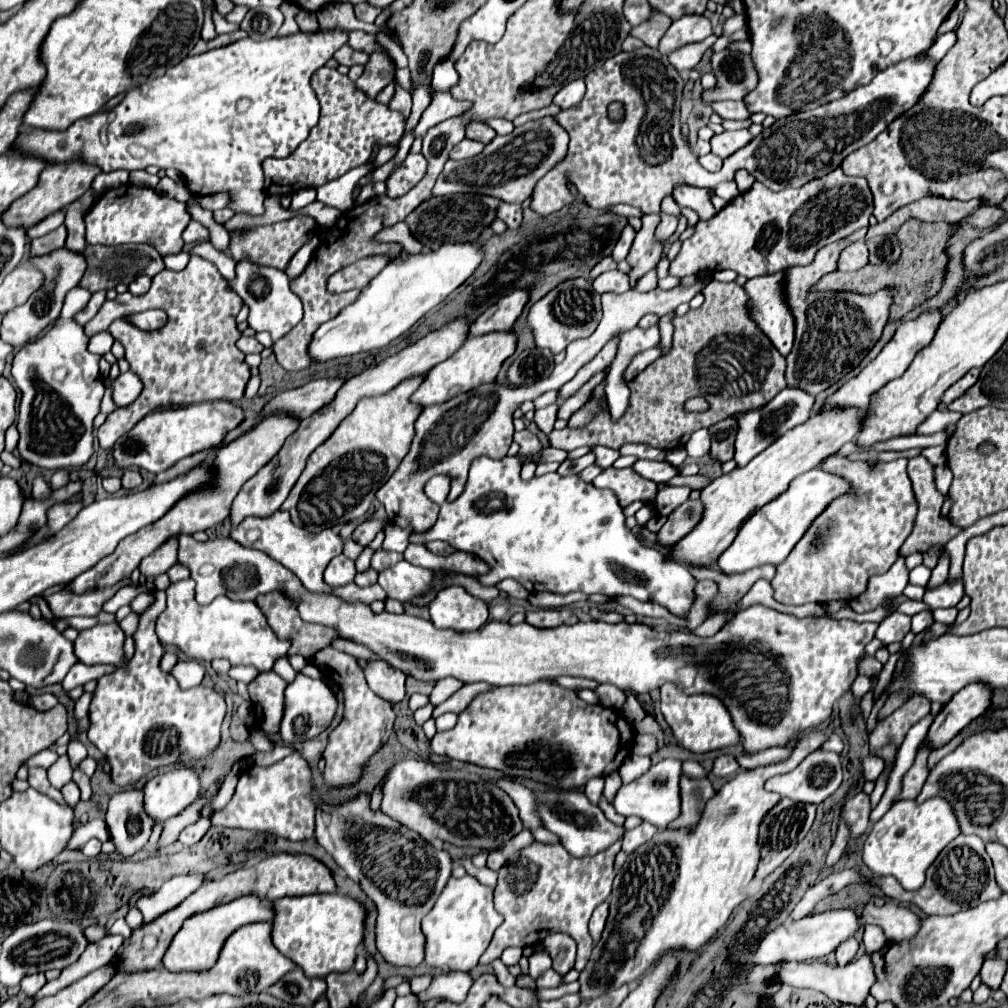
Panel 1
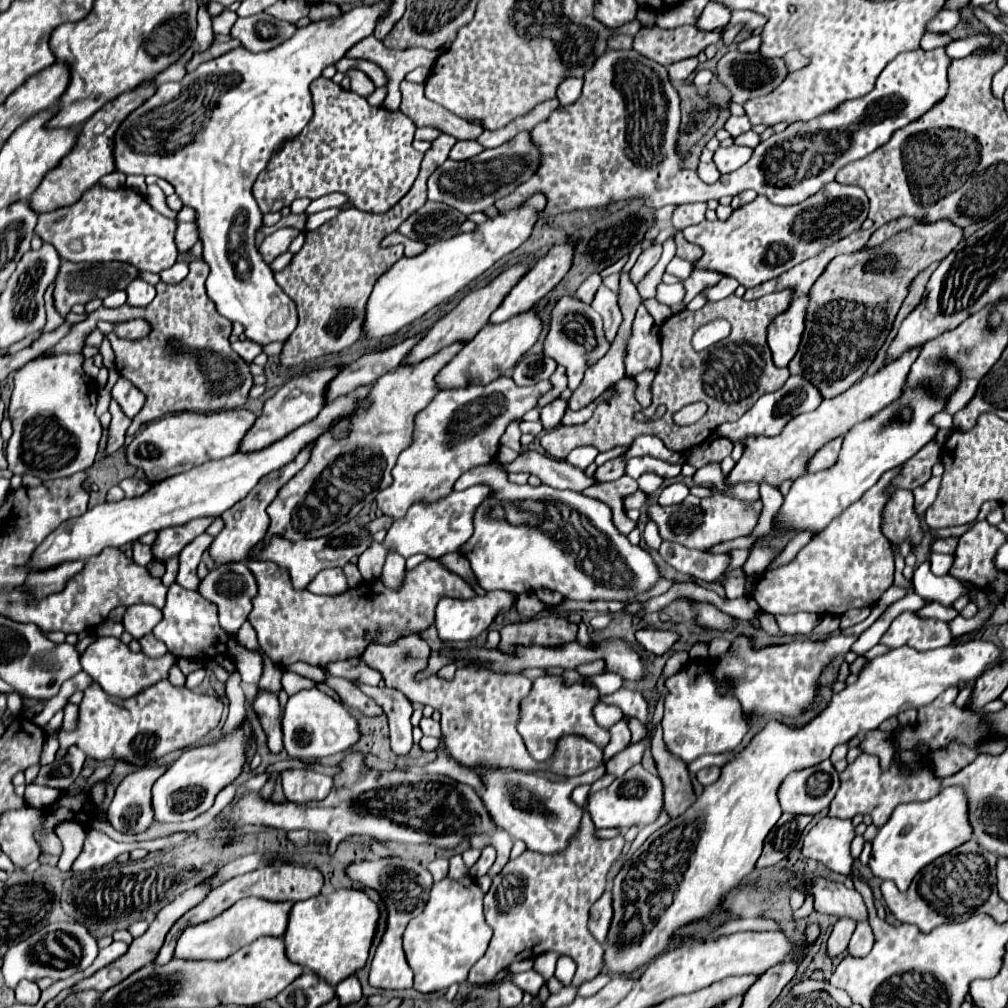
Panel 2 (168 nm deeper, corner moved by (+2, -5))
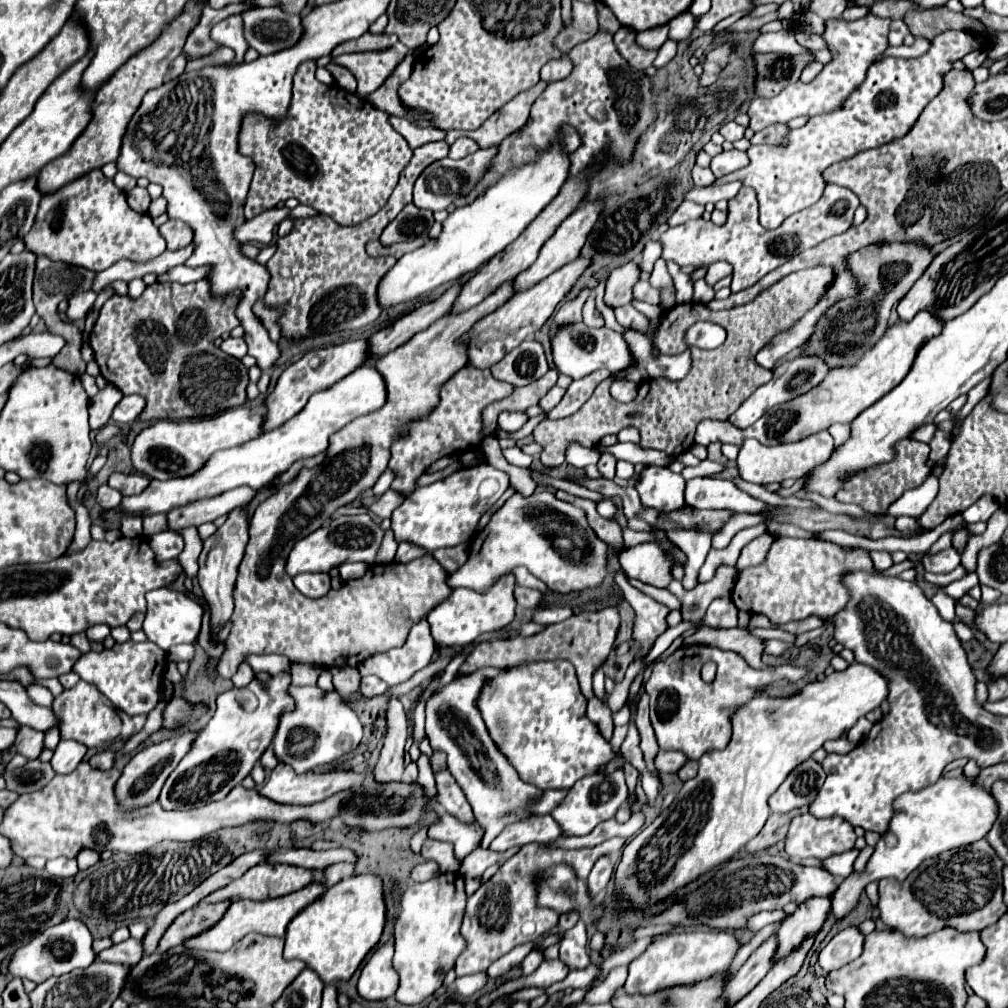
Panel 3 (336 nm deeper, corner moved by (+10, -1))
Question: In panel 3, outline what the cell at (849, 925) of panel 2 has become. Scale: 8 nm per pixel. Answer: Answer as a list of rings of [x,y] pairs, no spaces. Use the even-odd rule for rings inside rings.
[[[940,777],[940,781],[926,789],[920,789],[916,793],[904,793],[904,797],[900,797],[896,805],[900,805],[900,809],[896,809],[896,817],[892,819],[888,833],[882,835],[882,839],[878,841],[866,869],[858,875],[858,882],[849,882],[848,877],[834,893],[832,915],[836,915],[838,919],[846,917],[858,905],[868,883],[886,877],[904,881],[924,859],[936,857],[956,847],[970,845],[986,837],[998,815],[998,803],[994,795],[974,779]]]

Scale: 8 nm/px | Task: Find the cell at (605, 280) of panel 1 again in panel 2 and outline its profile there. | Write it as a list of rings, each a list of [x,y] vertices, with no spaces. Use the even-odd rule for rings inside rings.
[[[600,285],[600,289],[594,295],[592,307],[602,315],[606,339],[612,343],[616,333],[618,333],[620,321],[622,321],[622,313],[620,313],[620,307],[618,307],[618,301],[616,301],[616,293],[610,291],[606,285]]]

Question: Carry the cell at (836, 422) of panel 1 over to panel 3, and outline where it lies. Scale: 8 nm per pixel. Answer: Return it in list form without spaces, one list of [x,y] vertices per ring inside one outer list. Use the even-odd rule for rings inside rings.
[[[920,311],[912,321],[896,321],[890,325],[884,333],[884,337],[868,351],[864,357],[852,365],[852,367],[832,367],[828,369],[824,381],[810,389],[808,393],[784,403],[776,405],[770,411],[766,411],[752,427],[740,431],[730,421],[712,421],[704,419],[697,426],[694,445],[708,446],[716,441],[736,443],[744,437],[758,439],[766,445],[778,445],[778,443],[790,443],[800,441],[808,435],[814,435],[818,431],[828,429],[832,423],[852,423],[864,409],[874,405],[878,399],[882,399],[890,389],[894,389],[910,371],[912,361],[920,347],[934,335],[940,335],[944,329],[944,323],[932,315],[930,311]]]

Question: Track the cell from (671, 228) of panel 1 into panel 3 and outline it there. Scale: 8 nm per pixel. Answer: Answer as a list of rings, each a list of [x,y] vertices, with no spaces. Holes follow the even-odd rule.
[[[636,263],[622,265],[620,269],[614,269],[610,277],[606,279],[606,293],[604,303],[608,307],[620,307],[632,301],[632,285],[638,281],[640,269]]]

